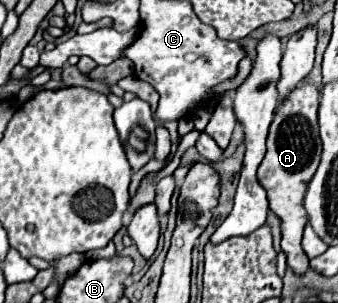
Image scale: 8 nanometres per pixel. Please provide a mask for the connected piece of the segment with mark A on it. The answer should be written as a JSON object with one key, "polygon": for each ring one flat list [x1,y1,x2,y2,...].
{"polygon":[[311,84,297,86,275,110,275,118,267,136,267,154,259,166,259,182,265,186,269,196,269,208,281,220,281,250,287,256,287,264,295,274,309,270,309,258,301,248,307,214,303,208,303,196,313,172,321,160,321,138,317,124,319,92]]}

